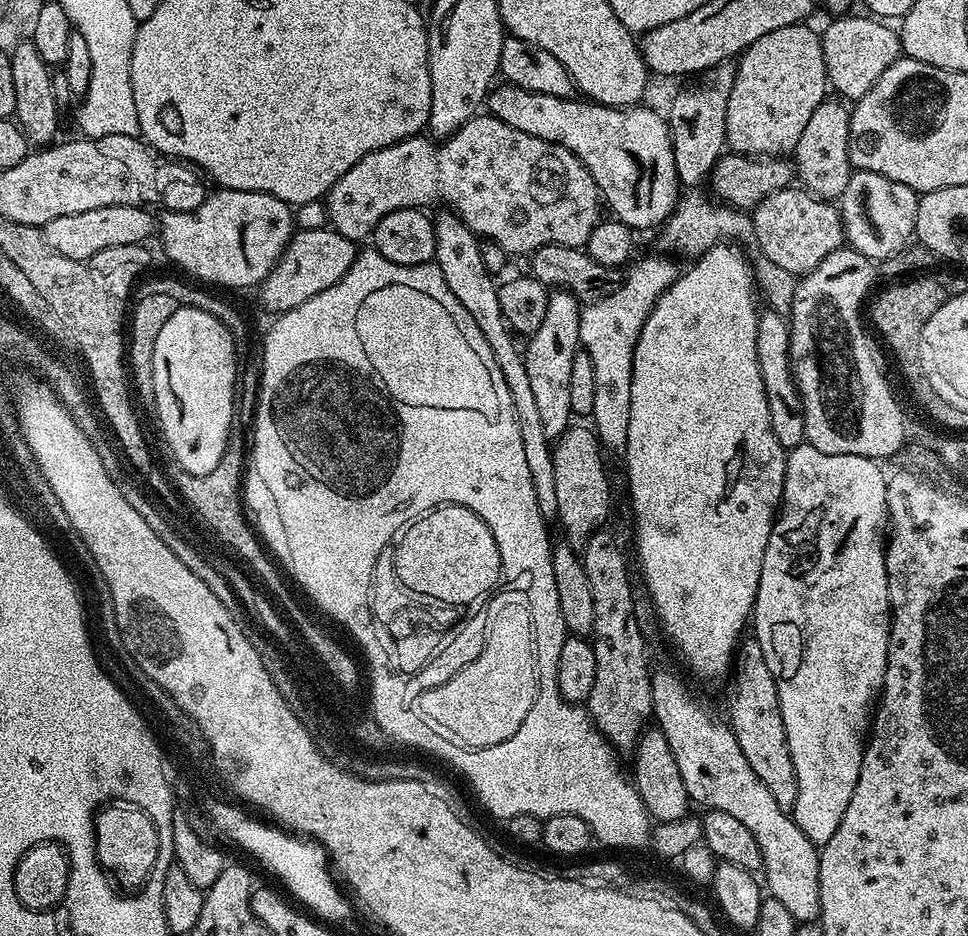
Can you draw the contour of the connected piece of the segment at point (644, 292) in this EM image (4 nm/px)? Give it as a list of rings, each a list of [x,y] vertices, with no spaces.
[[[659,255],[653,260],[637,259],[623,273],[610,295],[585,303],[580,314],[580,346],[590,354],[590,362],[594,362],[594,410],[590,420],[601,445],[609,453],[623,454],[626,438],[630,438],[632,367],[642,328],[654,310],[656,299],[679,278],[682,271],[681,265],[676,265],[671,255]]]

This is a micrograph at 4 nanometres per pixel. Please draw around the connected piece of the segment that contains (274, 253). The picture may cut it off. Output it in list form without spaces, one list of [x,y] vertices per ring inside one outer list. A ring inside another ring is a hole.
[[[220,188],[209,191],[205,200],[193,212],[173,212],[165,215],[164,224],[159,225],[158,236],[164,239],[168,256],[184,272],[189,272],[197,281],[208,286],[221,284],[224,288],[255,289],[270,274],[280,260],[280,255],[292,241],[294,235],[294,212],[286,202],[270,194]]]

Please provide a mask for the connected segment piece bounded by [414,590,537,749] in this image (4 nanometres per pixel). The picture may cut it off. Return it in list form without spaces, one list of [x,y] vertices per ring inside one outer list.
[[[497,591],[487,601],[484,620],[484,645],[480,653],[465,668],[460,668],[449,680],[428,688],[417,700],[414,707],[420,717],[434,730],[434,734],[454,742],[459,748],[489,748],[506,742],[522,726],[522,718],[530,714],[530,706],[536,701],[536,651],[534,650],[534,622],[532,607],[524,592]]]

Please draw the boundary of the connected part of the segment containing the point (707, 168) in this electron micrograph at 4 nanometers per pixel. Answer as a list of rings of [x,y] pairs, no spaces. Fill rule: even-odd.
[[[731,63],[719,64],[699,73],[693,88],[684,88],[672,100],[666,111],[668,133],[672,135],[674,166],[685,189],[692,190],[712,175],[712,167],[725,155],[726,106],[730,90],[736,77],[735,67]]]

